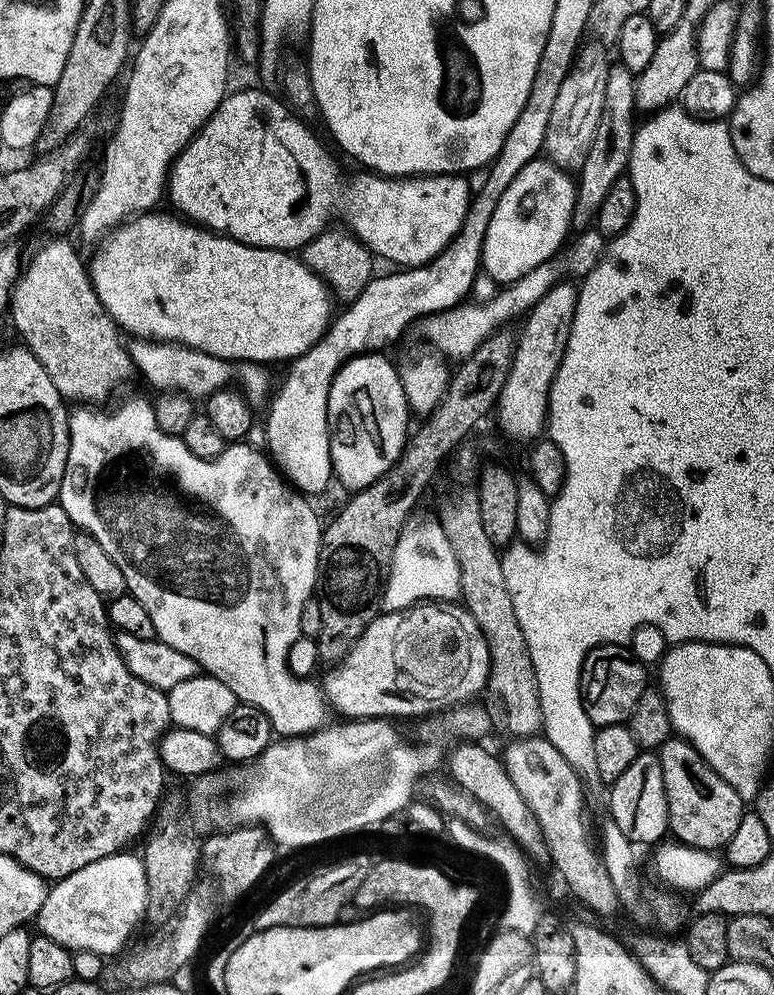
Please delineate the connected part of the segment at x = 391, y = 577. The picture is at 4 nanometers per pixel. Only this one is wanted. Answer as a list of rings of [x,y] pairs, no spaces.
[[[435,519],[409,523],[393,548],[392,565],[382,588],[385,612],[397,612],[426,600],[452,602],[460,596],[460,563]]]

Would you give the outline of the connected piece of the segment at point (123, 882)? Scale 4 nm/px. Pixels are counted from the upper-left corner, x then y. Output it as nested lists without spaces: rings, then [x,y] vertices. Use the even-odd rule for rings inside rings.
[[[121,850],[110,854],[106,858],[98,858],[98,862],[90,862],[90,866],[82,866],[82,870],[74,870],[74,874],[70,874],[66,878],[55,881],[49,887],[48,893],[46,894],[46,902],[42,902],[42,921],[44,920],[44,925],[38,928],[39,935],[50,938],[54,942],[58,942],[62,946],[75,950],[77,953],[85,954],[92,953],[93,955],[104,958],[105,955],[112,956],[128,939],[132,936],[132,931],[140,924],[140,919],[143,921],[145,919],[146,913],[148,911],[148,887],[146,886],[146,870],[144,869],[143,859],[139,855],[136,856],[132,853],[132,850]],[[99,908],[104,908],[104,928],[100,925],[100,912]]]

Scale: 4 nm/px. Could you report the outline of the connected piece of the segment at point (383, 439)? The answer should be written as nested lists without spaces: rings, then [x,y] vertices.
[[[365,352],[353,360],[347,360],[336,371],[328,395],[329,454],[335,479],[340,479],[349,490],[359,490],[370,486],[399,464],[410,437],[408,418],[409,406],[395,363],[392,365],[380,352]]]

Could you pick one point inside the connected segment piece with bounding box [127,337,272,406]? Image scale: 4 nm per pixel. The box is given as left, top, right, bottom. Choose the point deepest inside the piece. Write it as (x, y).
(166, 366)

